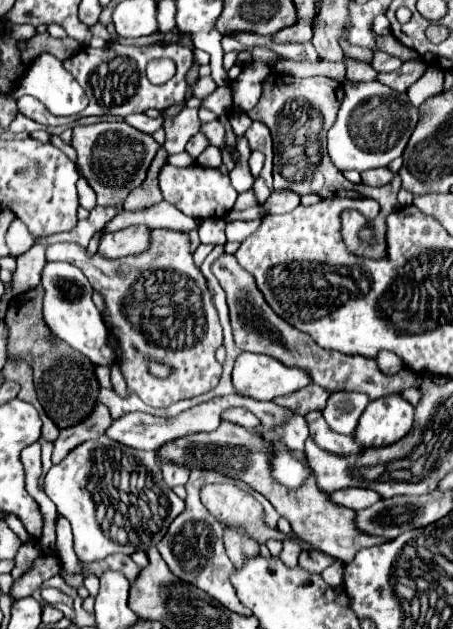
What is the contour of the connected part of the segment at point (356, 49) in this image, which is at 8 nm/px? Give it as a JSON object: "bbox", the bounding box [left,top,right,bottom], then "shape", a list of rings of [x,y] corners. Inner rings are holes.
{"bbox":[339,36,373,64],"shape":[[[345,36],[339,38],[339,44],[341,44],[345,56],[351,58],[351,60],[359,60],[359,62],[367,62],[367,64],[369,64],[371,58],[373,58],[373,50],[369,50],[369,48],[361,48],[361,46],[353,46]]]}

